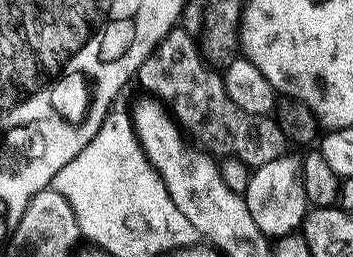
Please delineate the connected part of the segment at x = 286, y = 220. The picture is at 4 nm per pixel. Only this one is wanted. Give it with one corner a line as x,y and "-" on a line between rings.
287,152
282,157
272,160
272,164
257,167
253,173
240,161
226,161
220,166
224,184
228,184
232,192
244,195
248,212
262,234
273,240
285,234
293,234
301,227
303,219
306,218
308,203
302,179
302,158
299,155

